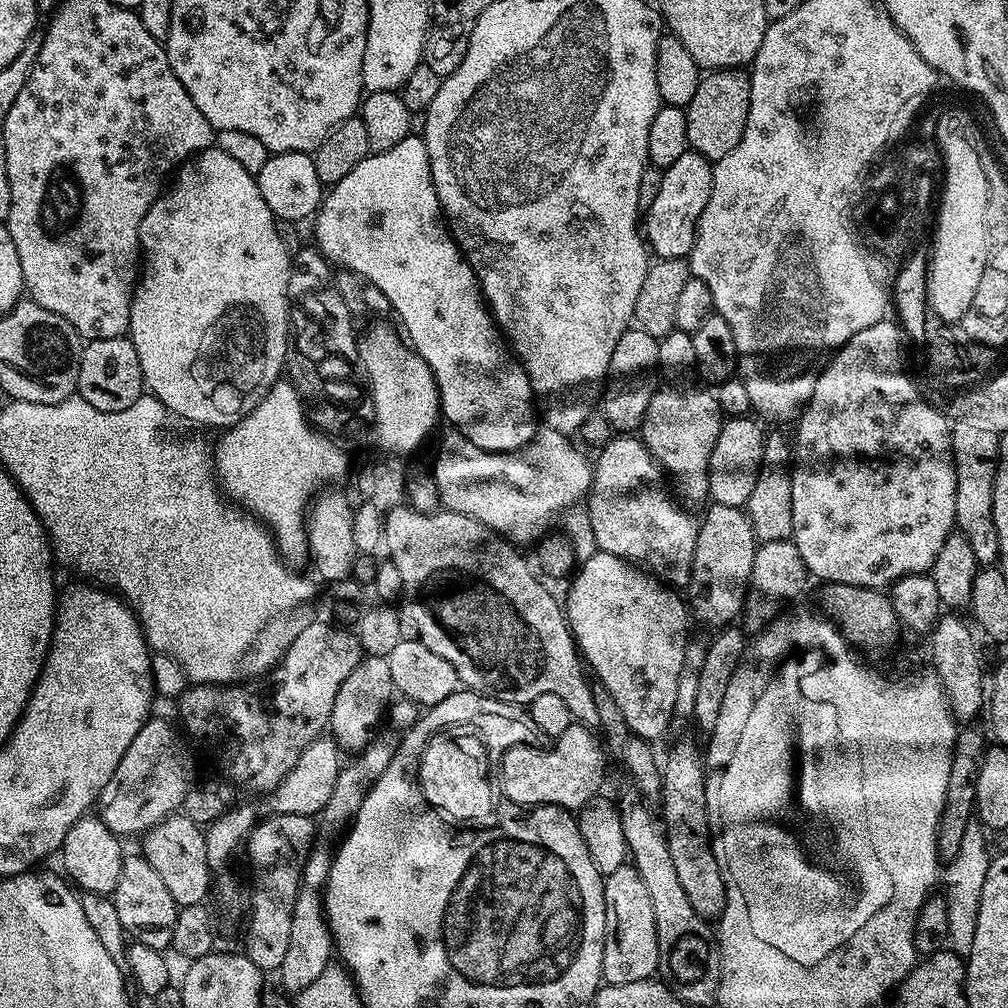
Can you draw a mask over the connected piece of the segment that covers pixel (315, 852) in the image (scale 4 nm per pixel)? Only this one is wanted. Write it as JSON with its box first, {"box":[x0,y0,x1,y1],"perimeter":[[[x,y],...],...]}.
{"box":[278,842,334,994],"perimeter":[[[323,842],[312,845],[312,852],[306,858],[304,873],[300,879],[301,885],[294,902],[294,914],[290,918],[289,945],[286,946],[285,957],[282,958],[278,969],[280,985],[287,993],[299,994],[306,986],[314,982],[322,970],[328,967],[334,945],[328,923],[324,919],[324,894],[323,886],[330,872],[333,853]]]}

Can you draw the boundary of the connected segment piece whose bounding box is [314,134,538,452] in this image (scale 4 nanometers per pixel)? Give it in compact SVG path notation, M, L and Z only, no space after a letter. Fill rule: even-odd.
M409 134L405 140L398 142L398 146L394 146L385 152L372 152L362 162L358 162L358 166L354 166L354 170L350 170L350 174L346 174L346 178L342 178L337 184L331 185L327 189L326 195L321 199L320 207L316 210L314 223L315 247L319 248L320 253L328 261L336 266L345 264L350 271L360 275L357 277L363 278L369 284L378 286L378 290L382 290L382 294L386 294L394 316L397 316L404 323L405 329L403 328L403 331L406 336L406 331L408 331L409 337L407 336L407 339L410 341L411 347L426 361L434 374L436 385L440 391L440 411L443 419L445 421L448 419L452 423L449 425L455 431L461 432L466 438L470 438L470 442L474 442L474 446L478 446L487 452L518 452L523 450L536 437L538 431L538 404L533 397L532 387L527 374L524 373L524 368L520 365L519 359L510 351L509 345L506 343L505 337L485 301L476 272L469 266L467 258L456 244L456 239L448 231L448 225L440 210L438 194L434 190L432 171L430 170L430 154L426 150L423 139L419 135Z

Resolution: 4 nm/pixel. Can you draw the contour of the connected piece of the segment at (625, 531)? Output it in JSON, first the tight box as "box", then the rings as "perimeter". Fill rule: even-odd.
{"box":[586,434,700,589],"perimeter":[[[616,434],[613,437],[597,454],[596,460],[594,456],[592,486],[586,497],[586,526],[594,534],[596,547],[647,570],[673,589],[687,589],[692,581],[700,520],[692,517],[683,503],[672,501],[666,473],[639,435]]]}

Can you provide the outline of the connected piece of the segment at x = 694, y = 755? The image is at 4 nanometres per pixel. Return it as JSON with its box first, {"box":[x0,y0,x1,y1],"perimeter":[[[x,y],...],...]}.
{"box":[658,740,726,922],"perimeter":[[[680,740],[662,760],[662,790],[658,801],[662,813],[664,837],[670,846],[670,858],[678,874],[694,914],[709,922],[719,921],[726,910],[726,886],[724,875],[718,866],[718,858],[712,849],[712,827],[708,825],[708,807],[706,806],[706,786],[704,778],[706,764],[702,752],[696,749],[692,740]]]}

